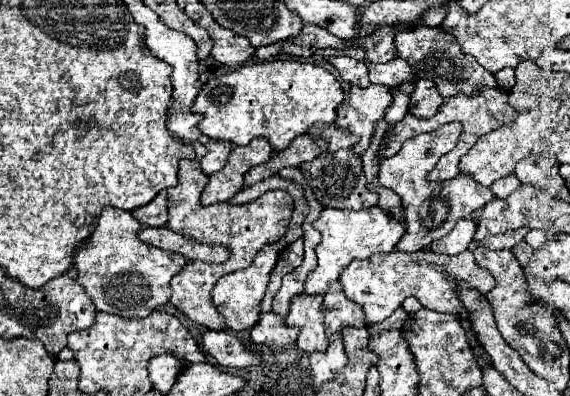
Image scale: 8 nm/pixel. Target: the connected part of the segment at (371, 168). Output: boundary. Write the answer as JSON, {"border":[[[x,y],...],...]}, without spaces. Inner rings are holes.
{"border":[[[381,120],[381,122],[379,122],[379,128],[375,128],[375,136],[373,136],[373,140],[371,140],[369,150],[367,150],[365,156],[361,158],[361,160],[363,160],[363,172],[365,172],[365,178],[367,178],[369,188],[379,186],[379,182],[377,182],[377,172],[379,172],[377,152],[379,152],[379,146],[381,146],[381,140],[383,140],[385,132],[387,132],[387,126],[385,126],[385,120]]]}

